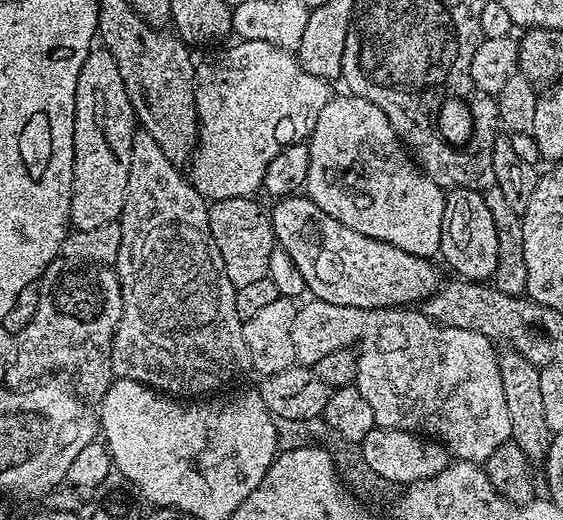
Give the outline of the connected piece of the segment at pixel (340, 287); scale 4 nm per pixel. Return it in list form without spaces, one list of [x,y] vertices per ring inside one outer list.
[[[303,194],[289,195],[277,203],[270,214],[278,247],[290,255],[298,273],[302,273],[311,298],[354,309],[378,309],[420,305],[436,292],[438,280],[432,259],[406,253],[406,249],[366,237],[334,221]]]

